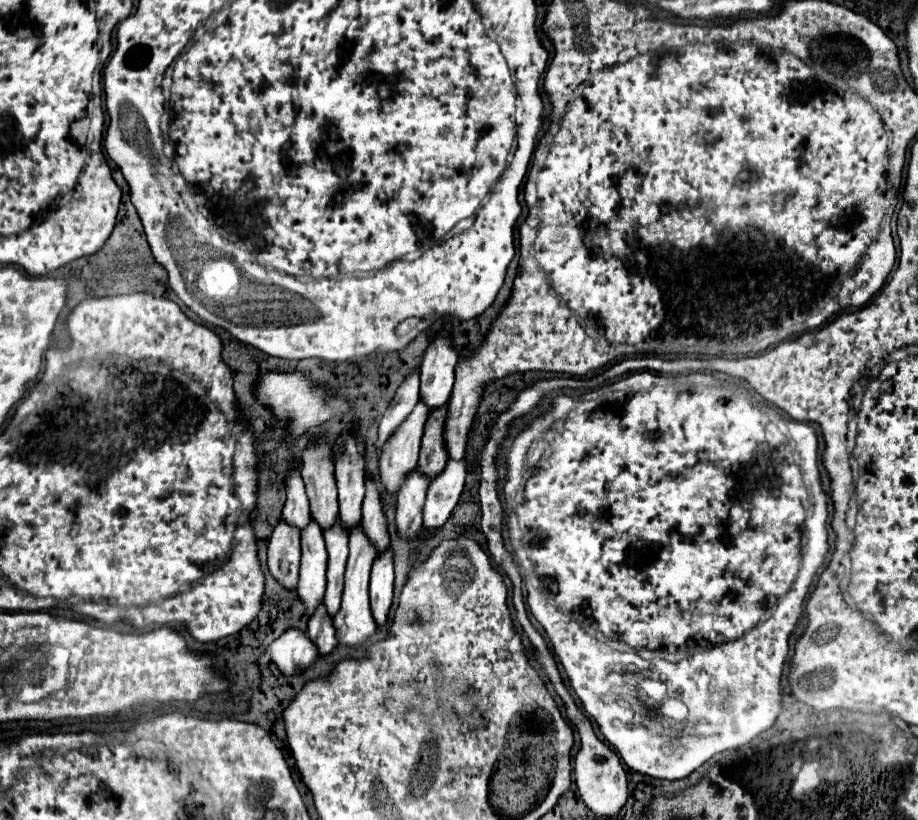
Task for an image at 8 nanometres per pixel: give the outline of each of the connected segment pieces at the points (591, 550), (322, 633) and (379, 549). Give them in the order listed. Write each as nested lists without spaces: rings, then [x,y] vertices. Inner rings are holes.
[[[648,372],[648,376],[632,376],[632,378],[622,378],[622,380],[618,380],[618,390],[612,390],[612,384],[610,384],[610,386],[604,386],[604,388],[598,388],[598,390],[592,390],[592,392],[588,392],[588,394],[584,394],[584,396],[580,396],[580,398],[570,398],[570,396],[566,396],[566,395],[559,395],[559,396],[557,396],[557,397],[556,397],[556,398],[555,398],[555,399],[554,399],[554,402],[553,402],[553,404],[552,404],[552,406],[551,406],[551,408],[550,408],[550,409],[549,409],[549,410],[548,410],[548,411],[547,411],[547,412],[546,412],[546,413],[544,413],[544,414],[542,414],[542,415],[540,415],[540,416],[537,416],[537,417],[534,417],[534,418],[533,418],[533,420],[532,420],[532,421],[531,421],[531,422],[529,422],[529,423],[528,423],[528,424],[526,424],[526,426],[524,426],[524,430],[522,430],[522,432],[520,432],[520,434],[518,434],[518,436],[516,436],[516,438],[514,438],[514,442],[512,442],[512,448],[510,448],[510,450],[508,450],[508,452],[506,452],[506,456],[504,456],[504,460],[506,460],[506,470],[508,470],[508,476],[506,476],[506,482],[504,482],[504,496],[506,496],[506,502],[505,502],[505,525],[506,525],[506,526],[507,526],[507,528],[508,528],[508,531],[509,531],[509,538],[510,538],[510,544],[511,544],[511,547],[512,547],[512,553],[513,553],[513,556],[514,556],[514,559],[515,559],[515,561],[516,561],[516,562],[517,562],[517,563],[518,563],[518,564],[521,564],[521,563],[525,563],[525,562],[527,562],[527,561],[528,561],[528,568],[526,568],[526,572],[528,572],[528,570],[532,570],[532,572],[533,572],[533,573],[532,573],[532,575],[531,575],[531,576],[530,576],[530,577],[528,577],[528,578],[526,578],[526,579],[525,579],[525,588],[526,588],[526,590],[527,590],[527,597],[526,597],[526,603],[527,603],[527,604],[528,604],[528,606],[530,606],[530,612],[532,612],[532,616],[534,616],[534,618],[536,618],[536,620],[538,620],[538,622],[540,622],[540,624],[542,624],[542,628],[544,628],[544,630],[546,630],[546,634],[548,634],[548,638],[550,638],[550,642],[552,642],[552,648],[554,648],[554,654],[556,654],[556,658],[558,658],[558,660],[560,660],[560,662],[562,662],[562,666],[564,666],[564,672],[566,672],[566,678],[568,678],[568,684],[570,684],[570,688],[572,688],[572,690],[574,690],[574,692],[576,692],[576,696],[578,696],[578,698],[580,698],[580,702],[582,702],[582,706],[584,706],[584,710],[586,710],[586,712],[588,712],[588,714],[590,714],[590,718],[592,718],[592,720],[594,720],[594,722],[596,722],[596,724],[598,724],[598,730],[600,730],[600,732],[602,732],[602,736],[604,736],[604,738],[606,738],[606,740],[608,740],[608,742],[610,742],[610,744],[612,744],[612,746],[614,746],[614,748],[616,748],[616,750],[618,750],[618,754],[620,754],[620,758],[622,758],[622,760],[624,760],[624,762],[626,762],[626,766],[628,766],[628,768],[630,768],[630,770],[634,770],[634,772],[640,772],[640,774],[646,774],[646,776],[652,776],[652,778],[664,778],[664,780],[682,780],[682,778],[686,778],[686,776],[690,776],[690,774],[692,774],[692,772],[694,772],[694,770],[698,770],[698,768],[700,768],[700,766],[702,766],[702,764],[704,764],[704,762],[708,762],[708,760],[710,760],[710,758],[712,758],[712,756],[714,756],[714,754],[720,754],[720,752],[724,752],[724,750],[734,750],[734,748],[740,748],[740,746],[744,746],[744,744],[748,744],[748,742],[750,742],[750,740],[752,740],[752,738],[756,738],[756,736],[758,736],[758,734],[762,734],[762,732],[764,732],[764,730],[768,730],[768,728],[772,728],[772,724],[774,724],[774,722],[776,722],[776,718],[778,718],[778,714],[780,714],[780,712],[782,712],[782,682],[780,682],[780,678],[782,678],[782,670],[784,670],[784,662],[786,662],[786,658],[788,658],[788,652],[790,652],[790,636],[792,636],[792,632],[794,632],[794,630],[796,630],[796,626],[798,626],[798,622],[800,622],[800,618],[802,618],[802,610],[804,610],[804,598],[806,598],[806,594],[808,594],[808,588],[810,588],[810,584],[812,584],[812,578],[814,578],[814,574],[816,574],[816,572],[818,572],[818,568],[820,568],[820,566],[822,566],[822,564],[824,564],[824,558],[826,558],[826,554],[828,554],[828,516],[830,516],[830,512],[828,512],[828,502],[826,502],[826,494],[824,494],[824,488],[822,488],[822,480],[820,480],[820,462],[818,462],[818,436],[816,436],[816,430],[814,430],[814,428],[812,428],[812,426],[811,426],[811,425],[810,425],[810,424],[808,424],[808,423],[804,423],[804,422],[794,422],[794,420],[792,420],[792,440],[794,440],[794,444],[796,444],[796,450],[798,450],[798,454],[800,454],[800,466],[798,466],[798,464],[796,464],[796,450],[794,450],[794,448],[790,448],[790,444],[788,444],[788,436],[786,436],[786,434],[788,434],[788,432],[784,432],[784,418],[782,418],[782,416],[778,416],[778,414],[774,414],[774,412],[768,412],[768,410],[762,410],[762,406],[760,406],[760,404],[758,404],[758,402],[756,402],[756,400],[754,400],[754,398],[750,398],[750,396],[748,396],[748,394],[740,394],[740,390],[736,390],[736,388],[732,388],[732,386],[726,386],[726,384],[720,384],[720,382],[716,382],[716,380],[708,380],[708,376],[704,376],[704,374],[680,374],[680,376],[662,376],[662,380],[654,380],[654,376],[658,376],[658,374],[650,374],[650,372]],[[644,534],[652,534],[652,538],[654,538],[654,540],[656,540],[656,544],[658,544],[658,540],[668,540],[668,538],[674,538],[674,540],[678,540],[678,544],[676,544],[676,542],[674,542],[674,548],[676,548],[676,550],[650,550],[650,554],[652,554],[652,558],[648,558],[648,566],[646,566],[646,564],[644,564],[644,566],[642,566],[642,568],[640,568],[640,552],[638,552],[638,550],[640,550],[640,548],[642,548],[642,536],[644,536]],[[621,688],[627,688],[627,689],[637,689],[637,692],[636,692],[636,695],[637,695],[637,696],[638,696],[638,698],[639,698],[639,699],[640,699],[640,700],[641,700],[641,701],[642,701],[642,702],[643,702],[643,703],[644,703],[644,704],[645,704],[645,705],[646,705],[646,707],[648,707],[648,708],[649,708],[649,709],[651,709],[651,710],[653,710],[653,711],[655,711],[655,712],[656,712],[656,713],[657,713],[657,715],[660,715],[660,716],[663,716],[663,717],[664,717],[664,718],[667,718],[667,719],[668,719],[668,728],[662,728],[662,726],[660,726],[660,728],[656,728],[656,724],[658,724],[658,722],[660,722],[660,718],[658,718],[658,716],[654,716],[654,714],[644,714],[644,712],[646,712],[646,710],[644,710],[644,706],[642,706],[642,704],[640,704],[640,702],[638,702],[638,700],[636,700],[636,696],[632,696],[632,694],[628,694],[628,692],[626,692],[626,694],[622,694],[622,692],[620,692],[620,690],[619,690],[619,689],[621,689]]]
[[[324,604],[318,606],[316,614],[314,614],[312,620],[308,622],[306,634],[312,636],[312,640],[314,640],[314,644],[316,644],[320,656],[328,656],[328,654],[334,652],[334,648],[336,648],[334,624],[332,624],[332,618],[326,614]]]
[[[372,478],[366,480],[366,498],[362,506],[362,528],[368,540],[372,540],[376,554],[386,552],[390,546],[390,536],[386,528],[386,518],[382,512],[382,502],[380,502],[380,492],[376,488],[376,482]]]

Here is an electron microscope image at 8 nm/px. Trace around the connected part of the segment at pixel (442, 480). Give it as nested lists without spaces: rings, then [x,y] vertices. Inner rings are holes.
[[[448,460],[444,472],[436,480],[430,482],[426,506],[424,506],[422,538],[428,538],[434,530],[442,528],[442,524],[450,518],[462,494],[464,478],[466,478],[466,464]]]

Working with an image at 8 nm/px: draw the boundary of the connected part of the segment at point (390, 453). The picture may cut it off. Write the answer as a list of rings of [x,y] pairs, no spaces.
[[[418,404],[408,416],[408,420],[392,434],[392,438],[384,446],[378,482],[382,490],[390,496],[396,496],[408,472],[416,468],[424,422],[426,422],[426,408],[424,404]]]

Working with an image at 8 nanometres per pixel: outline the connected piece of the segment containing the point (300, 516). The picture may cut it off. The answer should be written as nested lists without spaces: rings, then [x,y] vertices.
[[[290,472],[286,480],[286,492],[288,500],[284,504],[284,522],[290,526],[296,526],[298,530],[304,530],[310,520],[310,510],[308,510],[308,496],[304,490],[304,482],[300,472]]]

